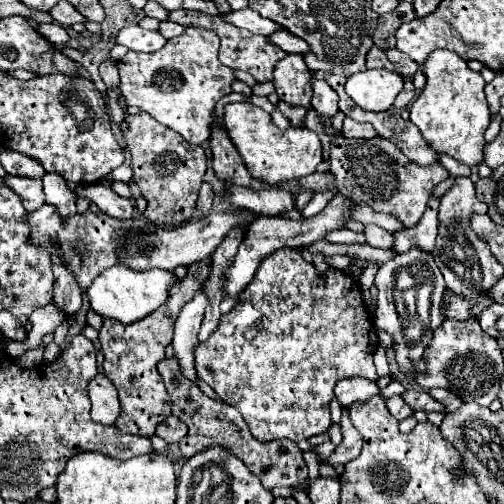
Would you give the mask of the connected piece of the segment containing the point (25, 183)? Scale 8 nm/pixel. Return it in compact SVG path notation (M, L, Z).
M5 176L3 178L5 186L11 188L15 194L21 196L23 206L27 212L33 212L35 208L39 208L45 200L43 200L43 188L39 180L33 178L19 178L19 176Z

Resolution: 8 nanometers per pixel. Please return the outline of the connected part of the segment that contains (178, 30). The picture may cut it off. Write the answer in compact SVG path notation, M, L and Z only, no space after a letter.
M167 20L167 22L161 22L159 32L161 32L161 34L167 38L167 40L169 40L169 38L175 38L175 36L183 34L183 32L185 32L185 26L181 26L181 24L177 24L177 22Z

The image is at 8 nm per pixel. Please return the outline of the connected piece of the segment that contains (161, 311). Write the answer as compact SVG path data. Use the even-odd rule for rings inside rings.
M207 260L199 264L189 266L187 278L183 278L183 284L171 292L171 300L163 304L163 308L157 308L147 320L137 320L135 324L119 324L119 320L107 318L103 322L103 328L99 330L99 342L101 350L105 354L103 362L103 372L105 376L115 384L119 392L119 402L121 402L121 412L115 422L115 426L123 434L133 434L133 436L153 436L155 428L161 420L165 420L171 414L171 400L165 390L163 378L157 372L159 360L165 358L165 346L171 342L173 336L173 324L181 312L181 308L193 298L195 288L195 274L201 272L201 280L207 278Z

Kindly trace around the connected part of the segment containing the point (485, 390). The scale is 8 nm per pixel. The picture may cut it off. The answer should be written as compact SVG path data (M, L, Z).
M447 318L435 330L433 340L425 350L425 356L429 358L427 374L415 374L415 382L419 386L427 390L447 388L459 394L463 402L475 402L479 406L489 406L499 396L501 378L503 378L501 348L493 336L487 336L487 332L481 330L475 318L469 318L465 322Z

